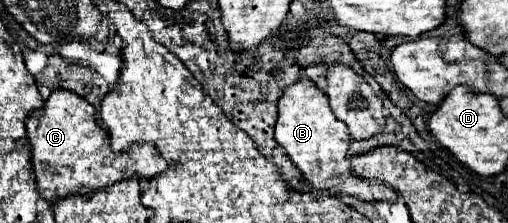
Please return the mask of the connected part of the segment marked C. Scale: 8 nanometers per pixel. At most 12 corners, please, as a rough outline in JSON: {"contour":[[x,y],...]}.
{"contour":[[54,90],[28,116],[36,186],[54,204],[168,168],[112,152],[94,106]]}

